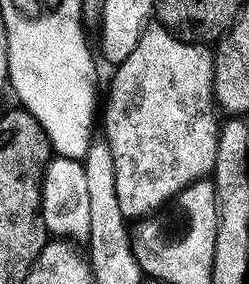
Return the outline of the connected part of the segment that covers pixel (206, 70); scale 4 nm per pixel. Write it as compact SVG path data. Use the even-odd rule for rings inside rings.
M156 21L148 22L133 53L114 68L107 108L101 111L101 127L103 123L105 141L113 153L117 205L121 205L127 220L138 221L156 214L190 183L206 179L214 172L221 126L213 89L214 68L215 57L208 44L179 40Z

